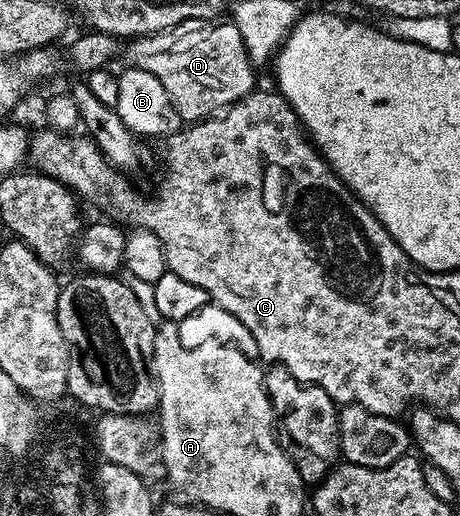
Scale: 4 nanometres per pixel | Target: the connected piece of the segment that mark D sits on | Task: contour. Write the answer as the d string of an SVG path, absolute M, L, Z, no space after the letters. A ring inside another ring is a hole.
M188 20L163 33L135 36L125 45L125 63L160 78L160 86L175 100L184 122L205 120L255 91L256 66L250 61L244 38L240 38L240 30L233 22L222 23Z

